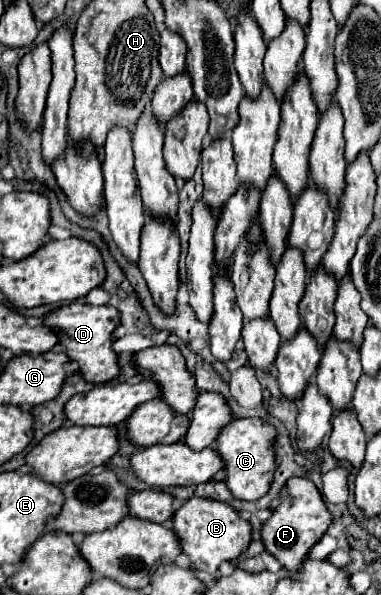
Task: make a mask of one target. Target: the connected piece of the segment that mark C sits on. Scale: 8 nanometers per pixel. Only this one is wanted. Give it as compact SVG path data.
M236 418L228 422L218 438L214 450L220 454L224 462L224 484L238 500L258 500L268 492L268 486L272 482L276 462L272 452L274 442L274 428L260 418Z

